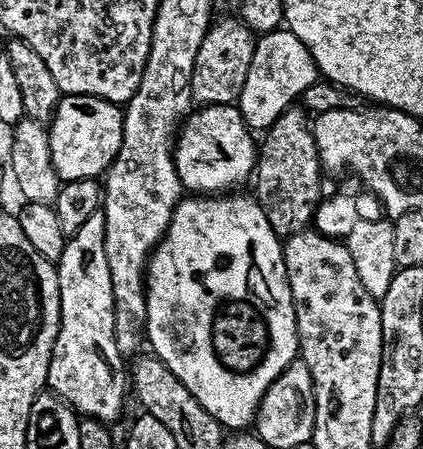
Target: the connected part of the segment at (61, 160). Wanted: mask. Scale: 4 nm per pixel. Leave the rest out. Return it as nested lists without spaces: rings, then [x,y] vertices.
[[[60,95],[59,105],[47,128],[49,154],[60,181],[102,177],[117,158],[123,133],[123,108],[96,96]]]

